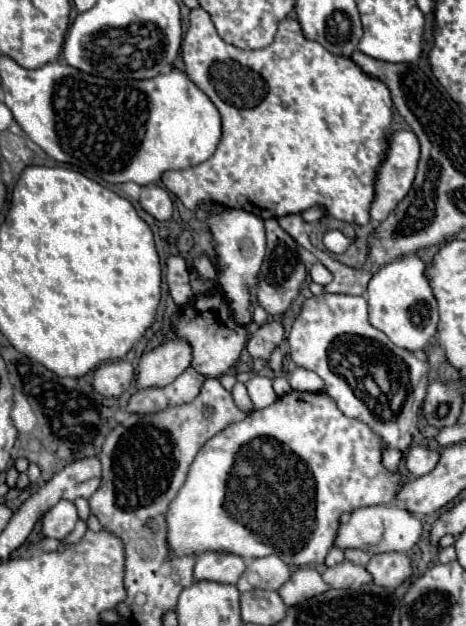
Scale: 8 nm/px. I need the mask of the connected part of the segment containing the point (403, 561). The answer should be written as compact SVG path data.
M387 552L371 556L367 572L373 576L373 584L383 588L397 588L411 576L411 560L407 554Z

